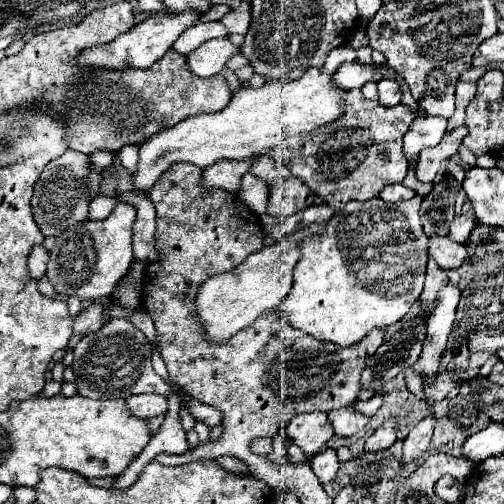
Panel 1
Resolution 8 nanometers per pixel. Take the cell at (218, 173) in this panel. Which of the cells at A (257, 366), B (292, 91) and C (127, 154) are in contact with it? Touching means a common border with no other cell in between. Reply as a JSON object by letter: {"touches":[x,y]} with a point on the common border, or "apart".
{"A":{"touches":[215,187]},"B":{"touches":[230,159]},"C":"apart"}

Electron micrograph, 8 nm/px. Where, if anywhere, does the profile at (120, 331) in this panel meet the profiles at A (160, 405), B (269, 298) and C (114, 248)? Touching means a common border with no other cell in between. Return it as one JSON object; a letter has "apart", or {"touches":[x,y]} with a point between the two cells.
{"A":{"touches":[146,393]},"B":"apart","C":"apart"}

